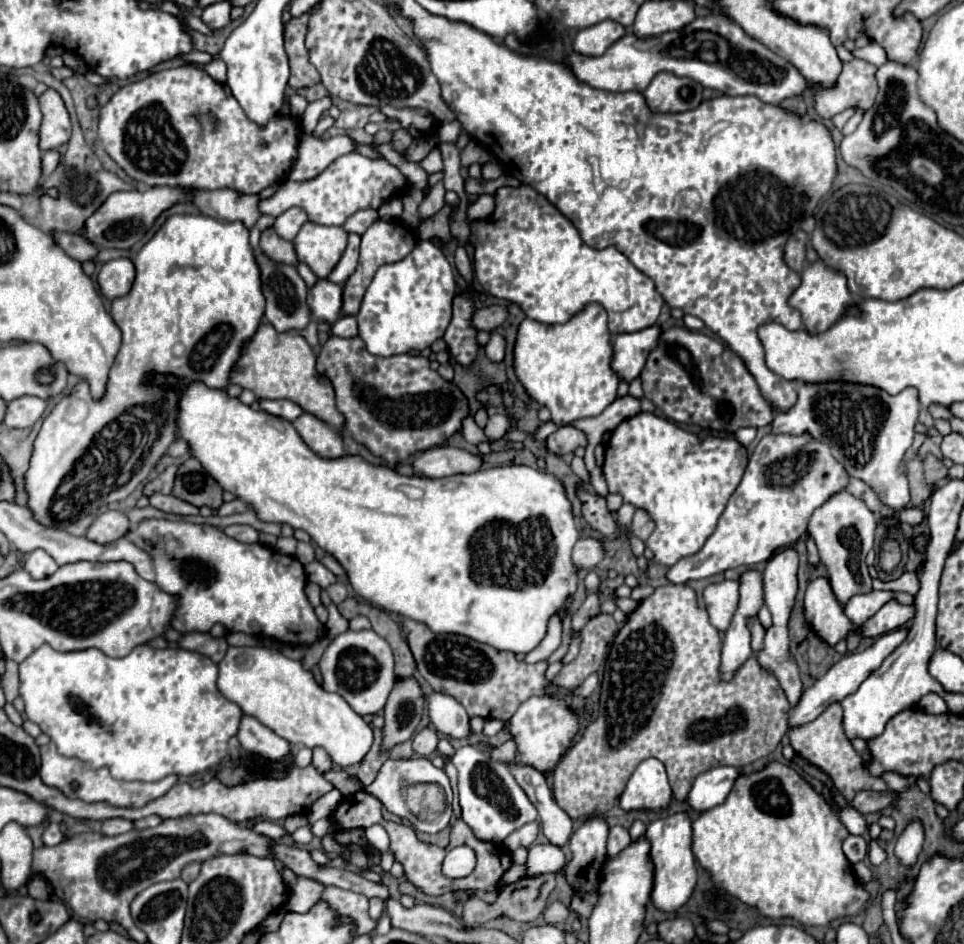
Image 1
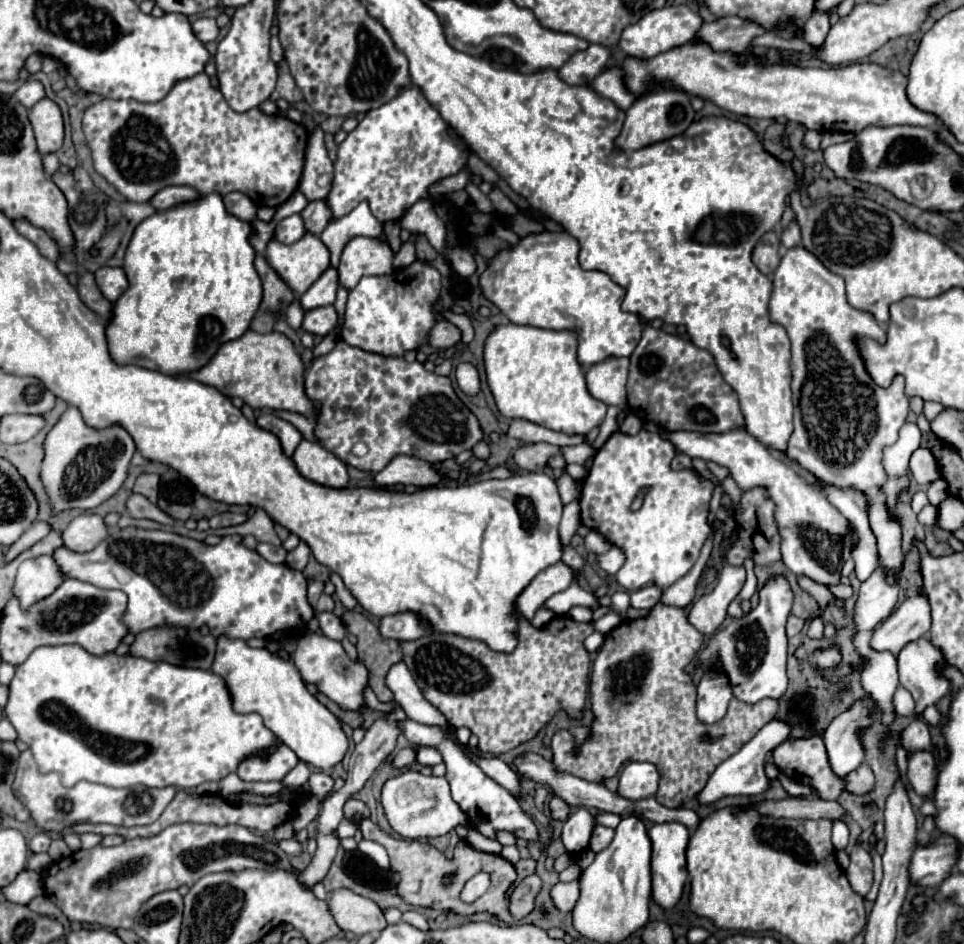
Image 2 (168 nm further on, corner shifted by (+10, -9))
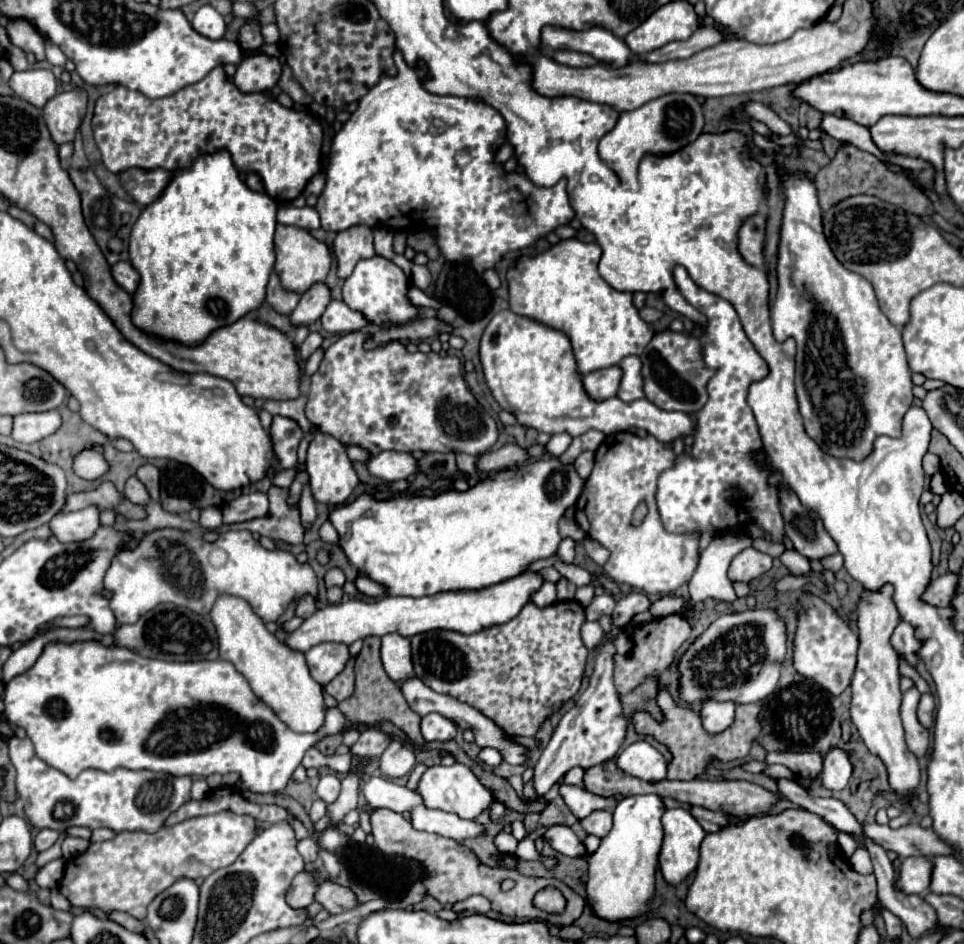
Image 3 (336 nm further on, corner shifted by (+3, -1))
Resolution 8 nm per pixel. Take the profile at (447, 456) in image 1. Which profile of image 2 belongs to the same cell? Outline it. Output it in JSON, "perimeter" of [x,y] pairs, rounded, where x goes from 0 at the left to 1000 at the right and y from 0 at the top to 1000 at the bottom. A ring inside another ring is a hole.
{"perimeter":[[[412,482],[404,488],[401,495],[397,495],[393,501],[389,501],[389,512],[391,514],[437,514],[437,516],[445,516],[445,514],[453,514],[457,503],[441,488],[437,486],[428,486],[422,482]]]}

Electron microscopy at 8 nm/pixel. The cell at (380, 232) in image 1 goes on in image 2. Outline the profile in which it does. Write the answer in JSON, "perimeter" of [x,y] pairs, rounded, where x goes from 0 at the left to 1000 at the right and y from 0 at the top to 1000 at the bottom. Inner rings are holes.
{"perimeter":[[[366,251],[354,268],[350,283],[352,300],[358,306],[366,306],[379,291],[401,291],[408,289],[408,266],[404,257],[383,251]]]}

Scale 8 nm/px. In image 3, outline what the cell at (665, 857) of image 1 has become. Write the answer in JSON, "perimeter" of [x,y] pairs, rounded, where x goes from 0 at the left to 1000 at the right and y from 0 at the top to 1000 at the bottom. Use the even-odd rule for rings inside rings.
{"perimeter":[[[693,857],[687,863],[689,893],[685,899],[685,923],[695,938],[703,938],[724,916],[724,897],[730,878],[714,857]]]}

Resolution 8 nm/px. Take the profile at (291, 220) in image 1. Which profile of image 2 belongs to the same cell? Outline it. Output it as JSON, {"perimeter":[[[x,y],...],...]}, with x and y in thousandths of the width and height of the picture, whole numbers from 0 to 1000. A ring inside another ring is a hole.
{"perimeter":[[[302,228],[302,230],[296,230],[287,236],[285,240],[285,251],[291,255],[291,257],[306,257],[310,255],[314,249],[318,247],[316,243],[316,236],[312,232],[312,228]]]}

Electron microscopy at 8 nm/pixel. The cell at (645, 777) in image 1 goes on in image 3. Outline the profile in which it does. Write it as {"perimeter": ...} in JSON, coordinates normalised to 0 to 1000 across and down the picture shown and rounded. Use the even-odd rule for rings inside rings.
{"perimeter":[[[662,785],[649,791],[639,808],[647,819],[668,825],[668,827],[685,827],[691,825],[691,804],[683,798],[674,787]]]}

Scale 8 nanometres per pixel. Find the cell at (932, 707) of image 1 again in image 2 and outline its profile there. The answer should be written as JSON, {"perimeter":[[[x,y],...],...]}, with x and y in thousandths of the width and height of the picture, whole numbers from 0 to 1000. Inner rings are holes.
{"perimeter":[[[933,728],[933,730],[928,732],[928,740],[926,740],[926,745],[928,745],[928,753],[930,753],[930,757],[945,760],[947,749],[949,749],[949,743],[947,743],[947,738],[945,738],[945,734],[943,734],[941,730]]]}

